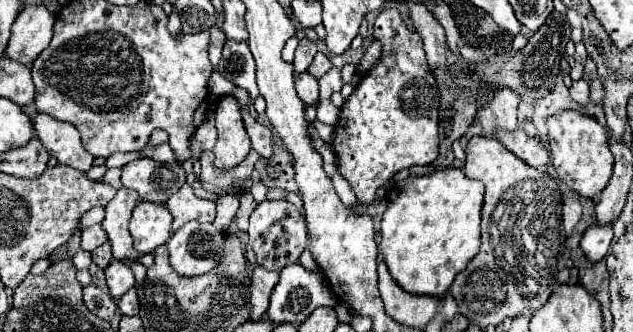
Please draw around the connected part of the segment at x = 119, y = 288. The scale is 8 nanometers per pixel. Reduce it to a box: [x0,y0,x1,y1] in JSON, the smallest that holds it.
[106,261,134,299]

